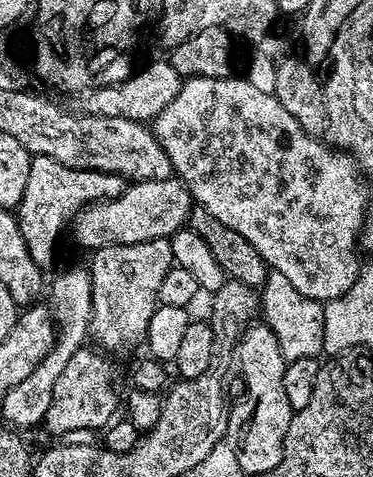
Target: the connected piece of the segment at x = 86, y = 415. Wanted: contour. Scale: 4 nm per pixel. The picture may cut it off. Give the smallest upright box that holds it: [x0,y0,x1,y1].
[44,347,119,433]

